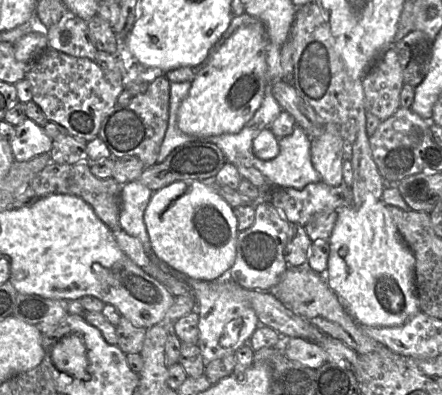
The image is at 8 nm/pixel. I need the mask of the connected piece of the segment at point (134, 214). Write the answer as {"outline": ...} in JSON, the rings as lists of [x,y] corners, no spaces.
{"outline":[[[138,179],[122,185],[120,193],[120,227],[137,238],[146,251],[155,254],[144,223],[144,212],[152,196],[152,191]]]}

